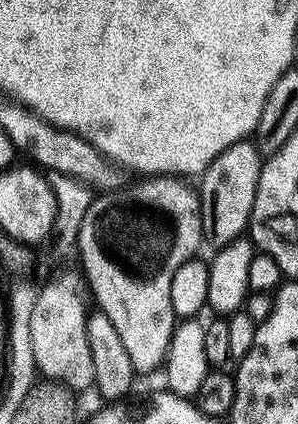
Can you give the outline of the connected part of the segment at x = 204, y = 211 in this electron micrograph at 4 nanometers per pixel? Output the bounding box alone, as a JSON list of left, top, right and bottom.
[198,141,262,249]

